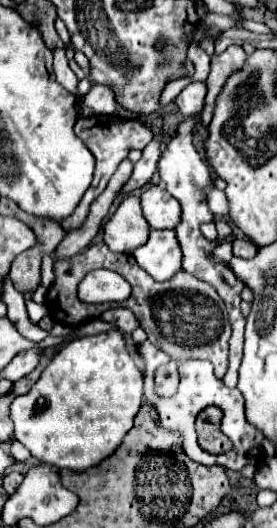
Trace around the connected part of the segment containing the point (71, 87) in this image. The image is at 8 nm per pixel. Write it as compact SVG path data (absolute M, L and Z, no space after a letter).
M55 50L53 56L55 56L53 68L55 68L57 82L63 84L69 92L75 94L75 98L79 100L79 112L81 112L81 116L89 116L91 110L85 108L85 106L81 106L81 94L77 94L77 82L79 82L79 80L77 80L77 76L75 76L75 72L69 68L69 62L67 62L67 58L65 58L65 50Z

